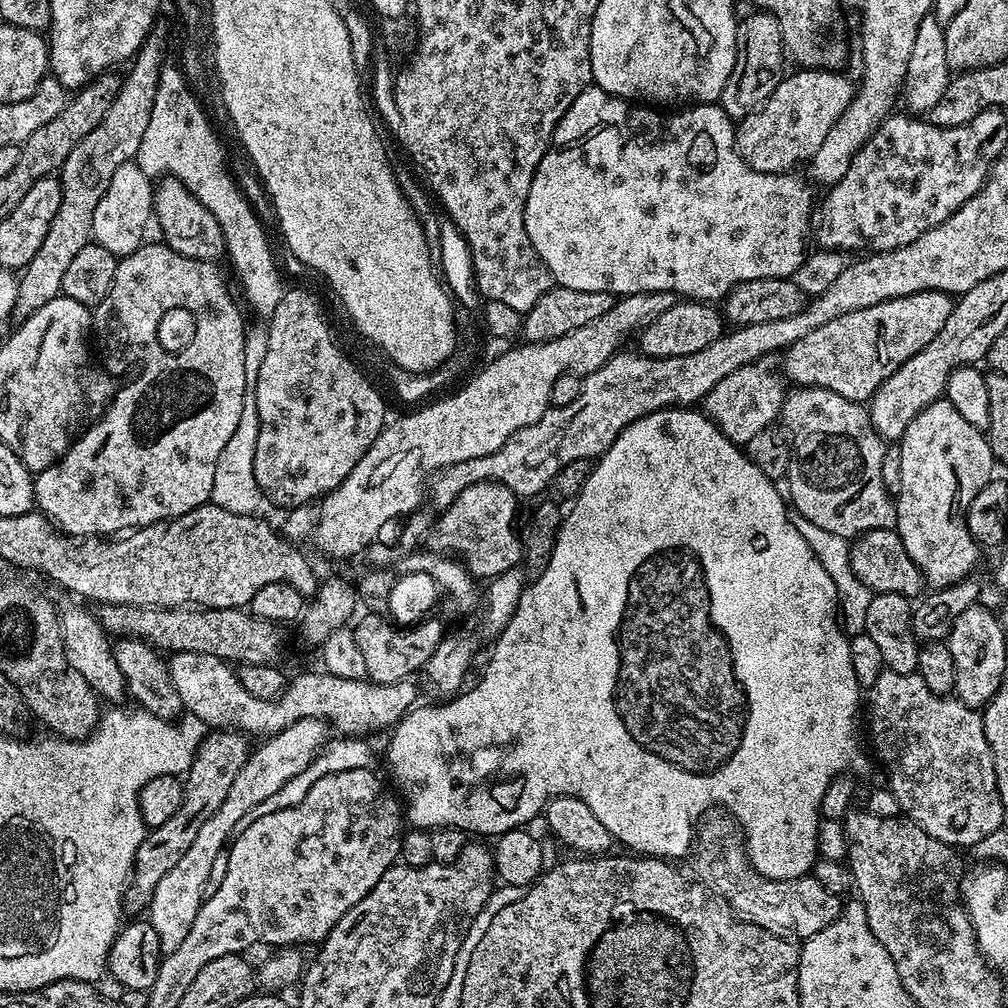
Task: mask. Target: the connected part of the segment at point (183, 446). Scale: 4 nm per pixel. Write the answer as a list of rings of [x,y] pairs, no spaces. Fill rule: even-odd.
[[[145,242],[141,244],[134,254],[123,257],[116,265],[114,274],[114,286],[110,286],[110,294],[102,298],[102,302],[97,304],[92,318],[92,332],[94,333],[94,344],[100,347],[102,367],[109,376],[119,378],[119,376],[132,376],[124,385],[115,389],[111,404],[104,410],[103,416],[99,420],[88,425],[66,450],[66,454],[46,470],[35,473],[32,489],[36,495],[35,507],[43,512],[57,528],[66,536],[98,536],[101,538],[111,537],[113,534],[124,534],[129,530],[145,528],[151,524],[157,524],[160,520],[173,520],[176,516],[186,514],[198,506],[209,503],[214,490],[214,466],[218,462],[218,454],[222,454],[222,449],[226,447],[226,442],[234,434],[234,429],[238,426],[238,418],[242,418],[242,406],[244,405],[244,395],[250,387],[248,380],[248,356],[244,353],[244,336],[246,340],[246,328],[244,332],[244,316],[240,313],[241,305],[238,302],[230,302],[234,292],[230,285],[224,281],[224,276],[220,273],[219,263],[211,260],[195,260],[192,256],[183,256],[174,249],[169,248],[163,242],[151,244]],[[192,302],[192,306],[200,308],[202,312],[202,322],[200,322],[200,334],[192,336],[192,340],[186,340],[186,336],[176,336],[172,330],[170,318],[174,312],[176,304]],[[210,302],[210,312],[204,308]]]

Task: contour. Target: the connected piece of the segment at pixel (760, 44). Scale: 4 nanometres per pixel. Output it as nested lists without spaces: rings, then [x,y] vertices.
[[[752,10],[752,13],[745,20],[743,17],[736,26],[736,61],[720,95],[720,107],[736,122],[755,112],[760,105],[768,101],[770,94],[784,79],[784,64],[786,65],[786,53],[778,18],[774,18],[771,12]]]

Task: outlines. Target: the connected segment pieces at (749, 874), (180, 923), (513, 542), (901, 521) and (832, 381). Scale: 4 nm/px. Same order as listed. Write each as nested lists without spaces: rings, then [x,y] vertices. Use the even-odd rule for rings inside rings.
[[[709,810],[698,821],[698,839],[694,844],[696,861],[692,864],[693,870],[696,871],[693,872],[695,879],[705,884],[711,892],[719,894],[731,906],[739,919],[762,926],[775,936],[787,937],[791,934],[793,937],[807,938],[818,934],[818,930],[822,930],[827,924],[840,917],[841,897],[830,894],[830,890],[820,885],[812,874],[799,876],[793,880],[767,880],[762,874],[752,872],[752,868],[744,864],[743,841],[744,830],[737,824],[735,816],[723,810]]]
[[[299,720],[286,726],[275,736],[269,736],[263,742],[257,743],[260,745],[257,748],[255,745],[249,751],[248,760],[242,770],[238,770],[222,806],[218,806],[218,810],[214,810],[214,814],[206,818],[204,825],[198,829],[194,842],[190,842],[186,849],[186,854],[178,858],[178,862],[162,877],[162,882],[158,882],[154,890],[146,916],[158,934],[161,953],[178,950],[178,945],[186,939],[186,934],[190,934],[190,926],[194,926],[194,918],[198,918],[198,910],[204,903],[202,884],[209,877],[214,858],[225,851],[234,833],[255,813],[258,805],[266,802],[266,798],[271,798],[276,791],[282,790],[286,782],[302,774],[302,770],[306,770],[306,766],[316,759],[325,747],[324,731],[326,725],[322,720]]]
[[[505,484],[466,486],[451,506],[433,519],[426,544],[437,554],[451,554],[473,577],[491,578],[517,567],[520,560],[520,536],[516,533],[518,497]]]
[[[941,398],[908,423],[898,447],[902,454],[902,482],[894,500],[895,529],[902,538],[902,546],[906,546],[906,554],[914,558],[933,589],[969,579],[975,573],[972,571],[982,548],[970,534],[966,509],[974,494],[994,479],[987,435],[970,426],[949,400]]]
[[[915,292],[842,314],[842,318],[810,330],[806,338],[798,338],[798,342],[783,350],[783,375],[796,386],[829,388],[847,400],[871,401],[890,374],[938,338],[938,330],[946,326],[953,303],[953,297],[946,292]]]

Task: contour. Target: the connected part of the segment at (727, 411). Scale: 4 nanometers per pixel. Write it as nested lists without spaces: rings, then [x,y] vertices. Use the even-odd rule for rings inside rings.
[[[767,359],[755,360],[753,364],[734,370],[734,374],[726,374],[710,394],[702,401],[702,411],[708,419],[714,421],[718,430],[730,438],[730,442],[747,446],[750,438],[762,430],[772,428],[777,423],[784,406],[786,380],[783,375]],[[777,372],[777,373],[776,373]]]

